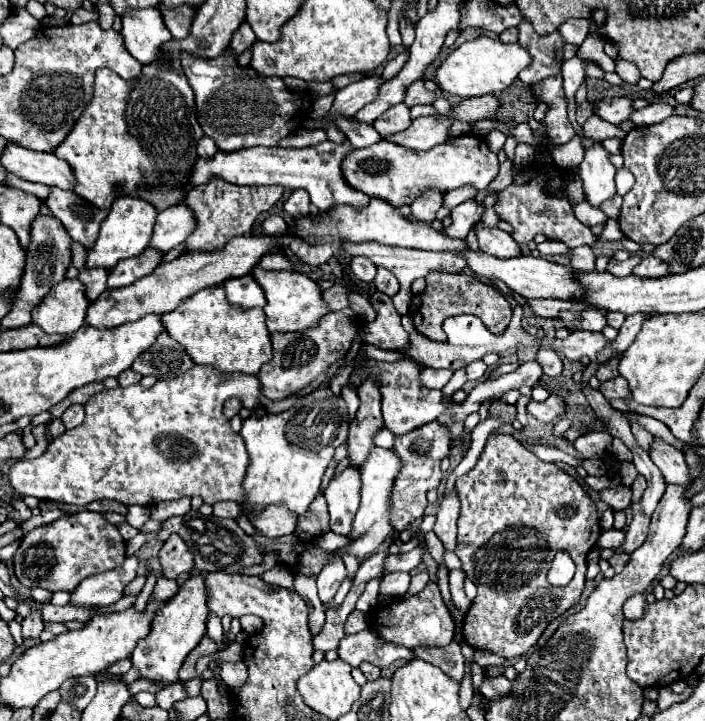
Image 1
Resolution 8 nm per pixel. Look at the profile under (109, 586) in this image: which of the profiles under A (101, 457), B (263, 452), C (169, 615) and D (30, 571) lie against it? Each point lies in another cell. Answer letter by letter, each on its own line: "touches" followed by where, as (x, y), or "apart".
A: apart
B: apart
C: apart
D: touches (99, 573)

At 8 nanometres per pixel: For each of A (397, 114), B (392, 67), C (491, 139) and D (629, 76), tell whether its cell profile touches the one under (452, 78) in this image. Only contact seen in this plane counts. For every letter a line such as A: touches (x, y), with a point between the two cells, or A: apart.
A: apart
B: apart
C: apart
D: apart

